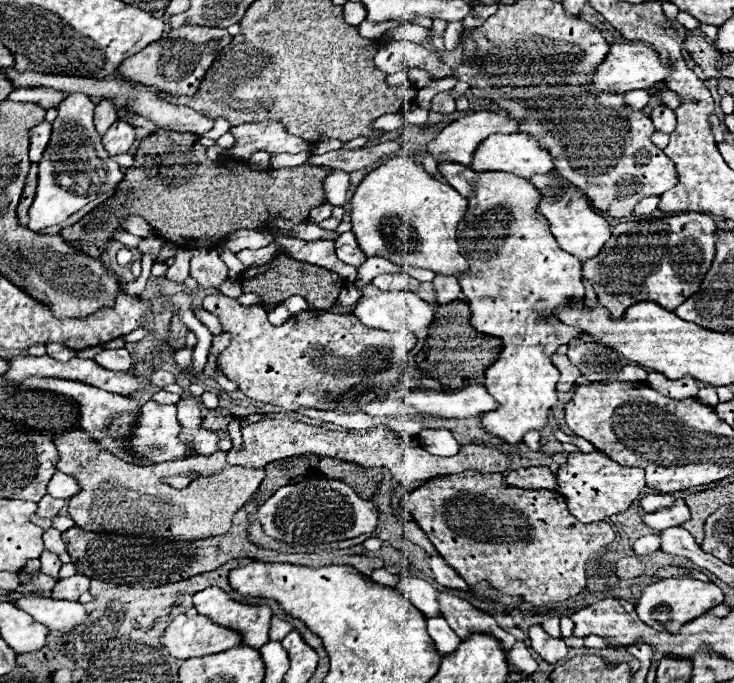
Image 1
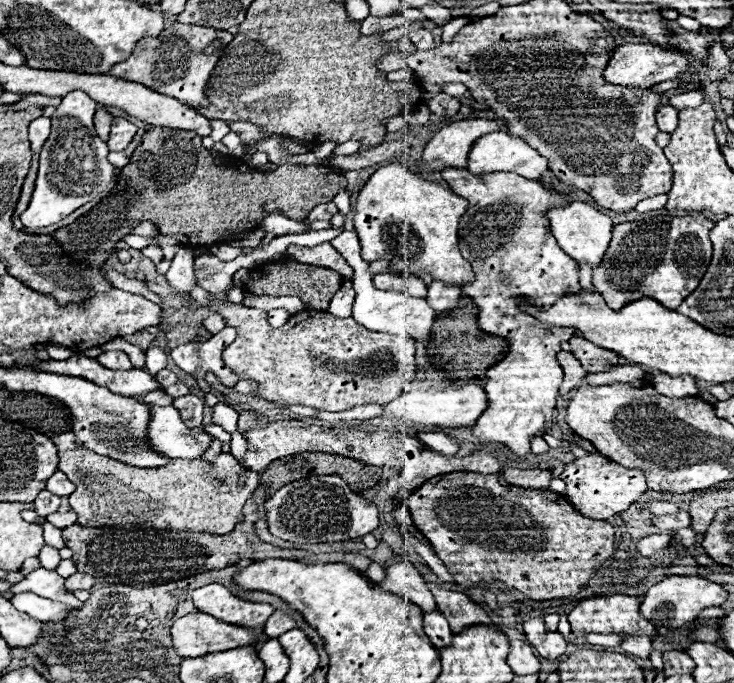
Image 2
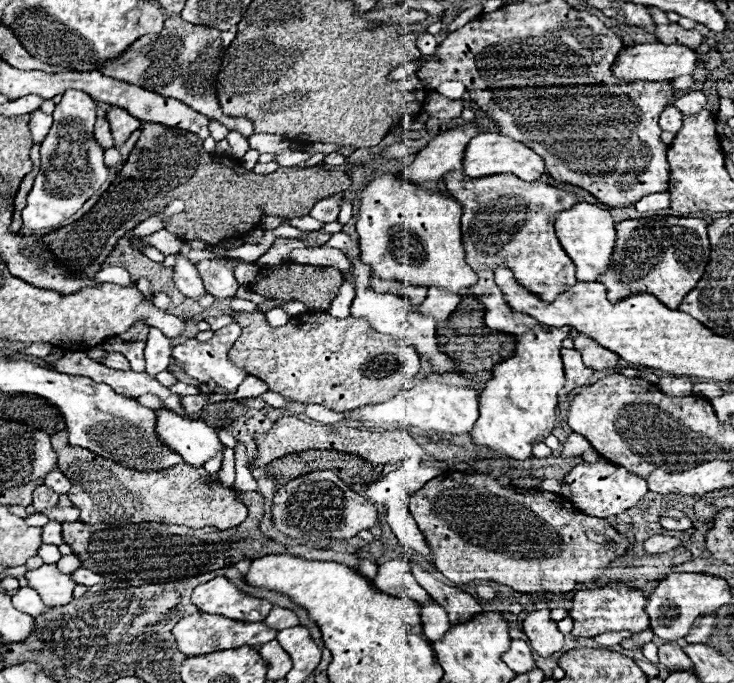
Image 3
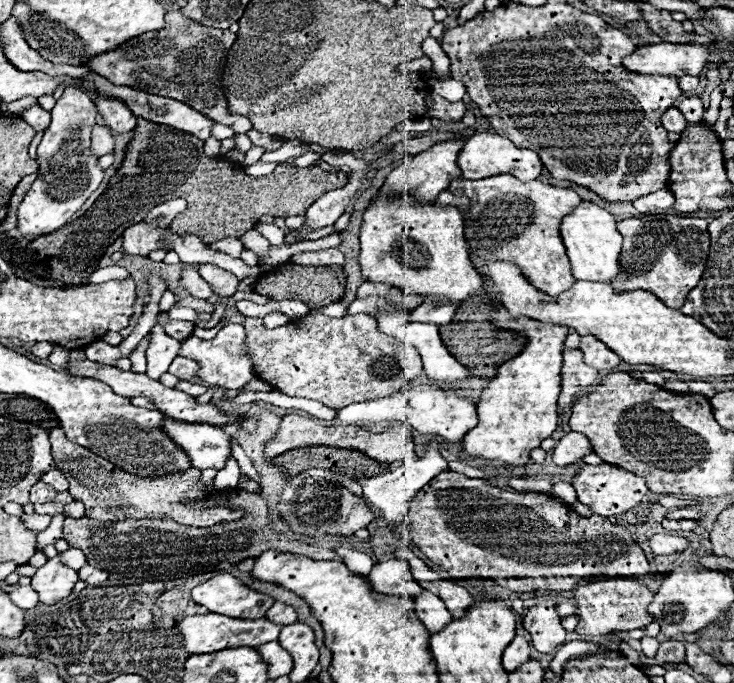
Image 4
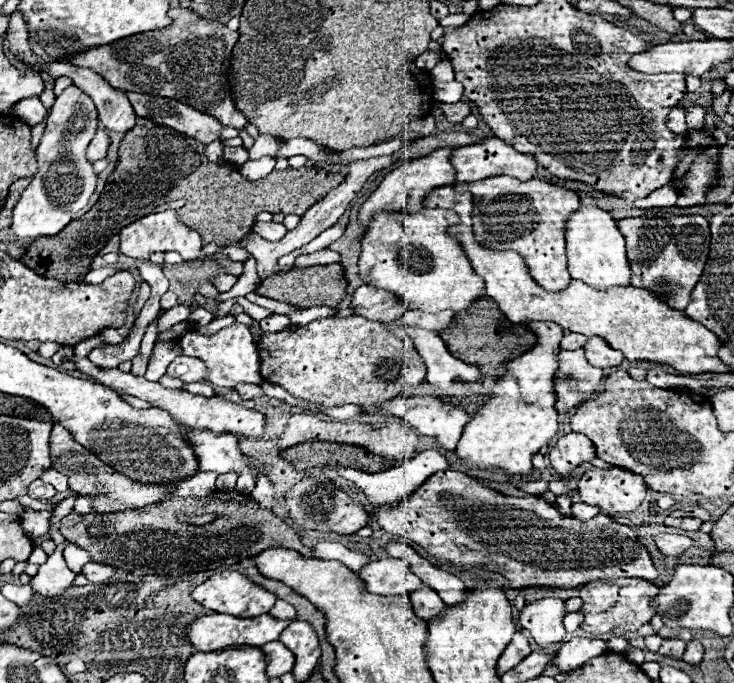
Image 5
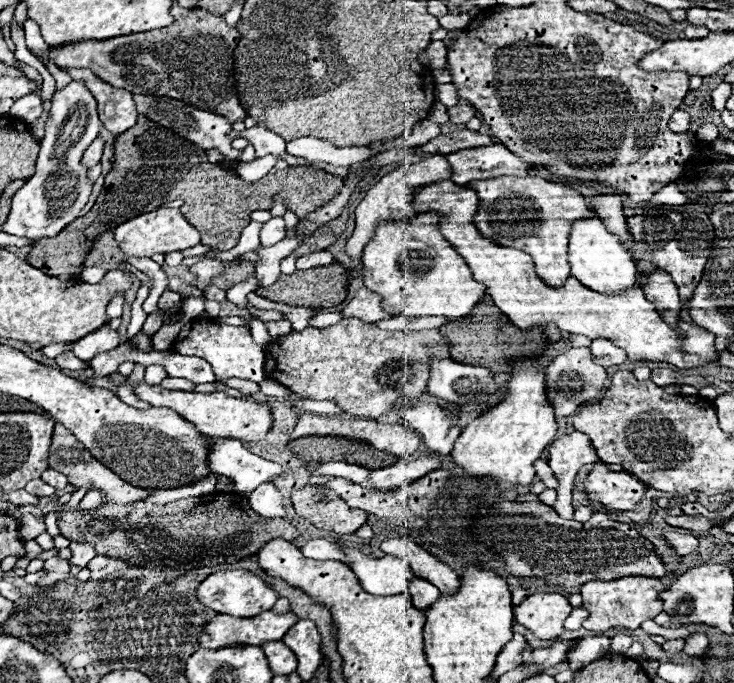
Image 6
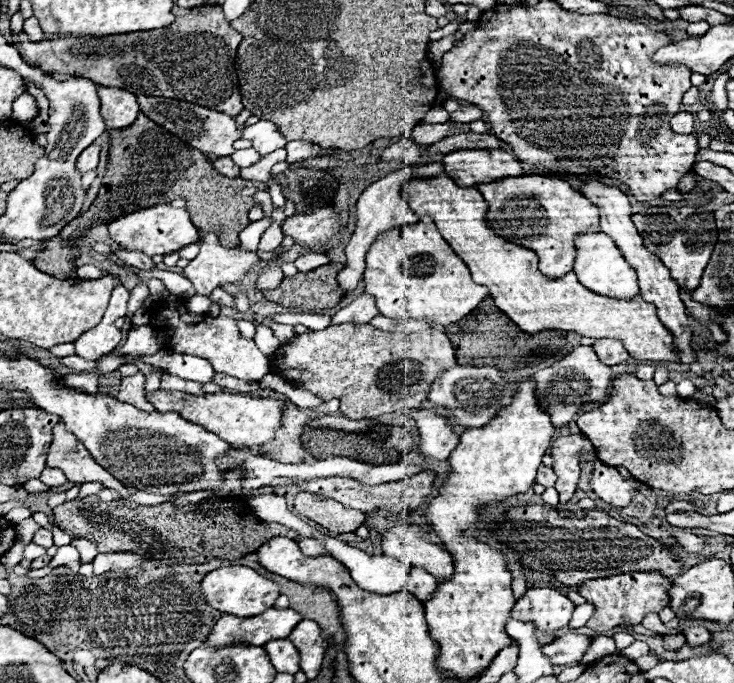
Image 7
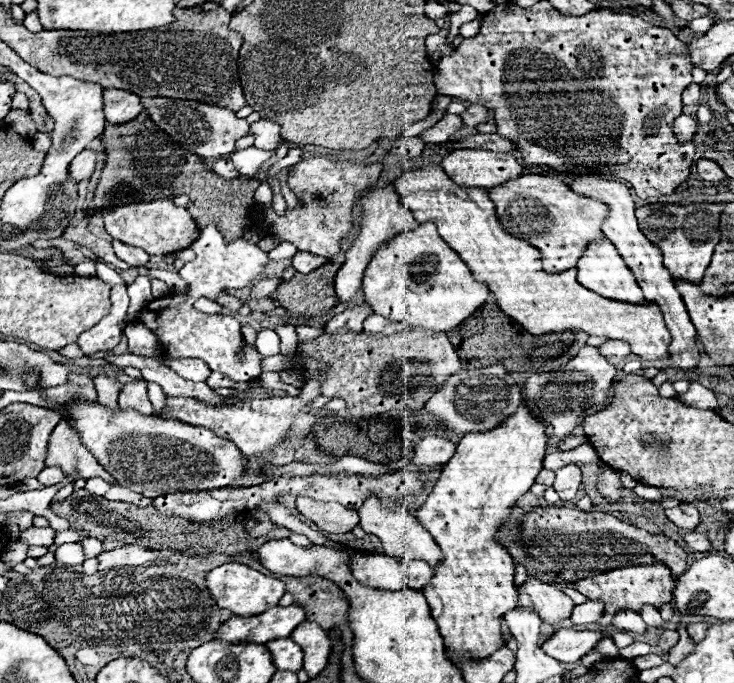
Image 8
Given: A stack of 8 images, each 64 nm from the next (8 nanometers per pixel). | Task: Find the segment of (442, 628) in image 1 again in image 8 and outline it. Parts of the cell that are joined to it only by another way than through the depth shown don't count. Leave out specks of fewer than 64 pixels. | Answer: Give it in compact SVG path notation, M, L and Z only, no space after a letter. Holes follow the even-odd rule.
M398 560L398 564L402 564L402 568L406 568L406 574L408 574L408 588L412 590L422 590L424 584L430 582L432 578L432 568L424 562L424 560Z

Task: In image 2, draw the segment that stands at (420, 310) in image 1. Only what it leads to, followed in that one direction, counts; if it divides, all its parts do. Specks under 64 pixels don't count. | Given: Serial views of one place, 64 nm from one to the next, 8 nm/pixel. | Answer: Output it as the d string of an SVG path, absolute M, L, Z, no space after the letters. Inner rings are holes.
M342 232L340 236L336 236L332 242L330 242L344 258L346 262L354 268L354 278L352 278L352 284L354 284L354 290L356 290L356 298L354 298L354 308L352 308L352 318L356 322L360 322L362 326L374 330L374 332L386 332L386 334L406 334L410 338L414 338L416 342L424 342L426 346L430 344L430 330L432 330L432 324L436 320L436 314L434 310L426 304L426 300L420 300L420 298L414 298L414 296L408 296L408 294L402 294L402 292L386 292L386 290L376 290L374 284L372 284L372 276L368 272L368 262L364 262L360 258L360 242L358 242L358 236L356 232Z

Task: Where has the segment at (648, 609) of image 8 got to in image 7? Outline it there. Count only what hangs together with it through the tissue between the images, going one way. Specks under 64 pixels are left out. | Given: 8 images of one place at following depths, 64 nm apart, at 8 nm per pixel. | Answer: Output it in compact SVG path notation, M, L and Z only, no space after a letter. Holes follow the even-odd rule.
M648 613L642 620L642 625L654 633L661 635L674 635L679 634L681 631L677 629L667 628L660 620L659 615L656 613Z

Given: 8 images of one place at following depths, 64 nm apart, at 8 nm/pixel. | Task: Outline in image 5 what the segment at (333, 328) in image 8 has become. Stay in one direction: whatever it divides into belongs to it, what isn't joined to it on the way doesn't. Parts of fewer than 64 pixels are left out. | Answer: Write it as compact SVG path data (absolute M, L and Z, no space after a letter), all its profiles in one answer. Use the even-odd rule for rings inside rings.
M362 284L354 292L350 308L354 310L354 314L364 316L366 320L376 320L376 322L390 322L404 314L404 306L400 304L398 296L366 284Z

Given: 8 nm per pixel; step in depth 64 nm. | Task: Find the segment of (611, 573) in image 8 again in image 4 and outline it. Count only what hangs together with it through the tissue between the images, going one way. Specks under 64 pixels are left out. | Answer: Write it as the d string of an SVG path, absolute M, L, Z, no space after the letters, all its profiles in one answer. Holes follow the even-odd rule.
M610 578L610 580L596 580L586 586L576 588L576 602L578 602L578 634L610 634L616 630L634 630L634 628L646 628L653 617L648 614L646 606L654 598L654 592L648 590L648 586L642 586L638 580L630 578Z

